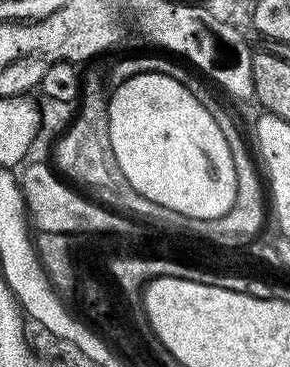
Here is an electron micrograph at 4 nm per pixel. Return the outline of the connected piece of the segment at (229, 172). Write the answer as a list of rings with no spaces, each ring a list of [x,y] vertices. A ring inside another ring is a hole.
[[[136,74],[113,87],[108,108],[108,124],[112,136],[112,152],[128,176],[128,184],[148,200],[160,204],[186,218],[217,220],[225,218],[236,200],[236,172],[240,169],[220,124],[196,100],[183,82],[171,74]]]

